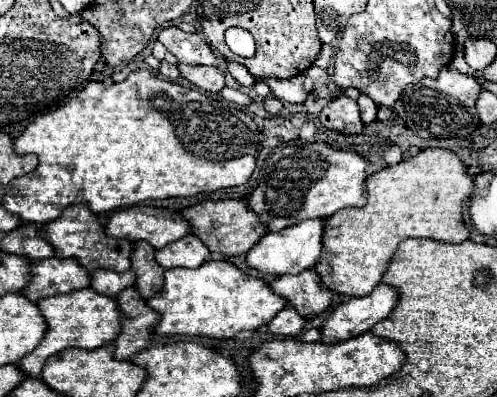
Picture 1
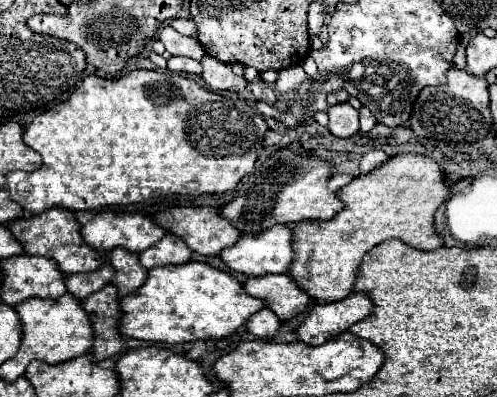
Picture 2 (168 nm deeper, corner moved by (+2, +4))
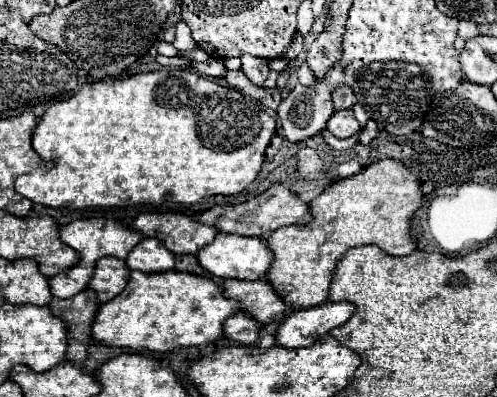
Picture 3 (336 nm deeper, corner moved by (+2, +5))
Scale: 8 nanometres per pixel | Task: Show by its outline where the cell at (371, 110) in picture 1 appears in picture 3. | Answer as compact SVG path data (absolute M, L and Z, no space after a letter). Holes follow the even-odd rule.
M368 120L366 126L360 130L360 142L362 142L362 144L368 144L372 138L376 138L376 134L378 134L378 126L376 126L376 122Z

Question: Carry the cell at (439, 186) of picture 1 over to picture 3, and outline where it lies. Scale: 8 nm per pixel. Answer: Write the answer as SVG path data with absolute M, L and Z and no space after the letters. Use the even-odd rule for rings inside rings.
M394 158L374 162L366 166L360 174L334 182L318 198L314 198L310 202L312 222L304 226L282 226L270 234L268 244L274 250L274 266L266 274L266 280L282 296L282 300L286 304L292 304L294 308L320 306L328 302L328 290L334 278L336 264L350 248L376 244L384 252L392 252L396 256L412 254L418 248L416 240L412 238L412 218L420 206L424 206L424 194L420 190L420 180L414 178L410 170L406 170L404 162L398 162Z

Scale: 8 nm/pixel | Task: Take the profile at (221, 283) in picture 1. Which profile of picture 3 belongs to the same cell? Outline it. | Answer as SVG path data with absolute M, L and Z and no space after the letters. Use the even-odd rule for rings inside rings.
M132 270L130 282L122 294L98 308L94 338L108 346L154 352L168 352L178 346L200 346L220 338L224 334L224 322L236 314L238 308L240 302L226 298L222 286L218 286L210 276L178 270L152 274Z

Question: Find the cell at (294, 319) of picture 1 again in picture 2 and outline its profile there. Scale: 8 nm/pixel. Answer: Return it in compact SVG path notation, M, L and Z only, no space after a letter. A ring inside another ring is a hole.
M268 307L260 309L250 317L250 321L246 321L246 331L260 339L272 339L278 327L280 327L280 319L272 311L268 311Z

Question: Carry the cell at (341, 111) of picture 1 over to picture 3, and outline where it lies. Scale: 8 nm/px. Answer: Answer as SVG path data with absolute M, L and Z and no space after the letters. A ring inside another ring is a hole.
M336 110L332 114L332 118L328 120L326 128L336 136L336 138L348 138L354 136L356 132L360 132L360 124L354 118L352 110Z

